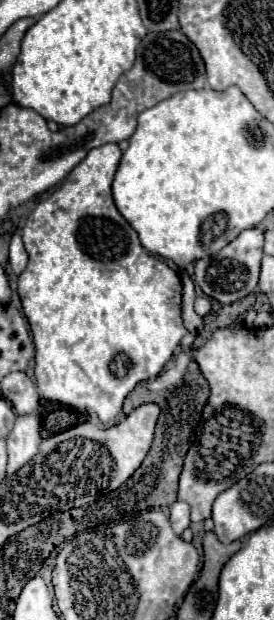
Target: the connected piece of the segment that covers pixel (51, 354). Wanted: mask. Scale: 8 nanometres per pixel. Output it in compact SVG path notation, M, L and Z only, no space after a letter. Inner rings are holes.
M106 143L102 147L92 149L86 155L86 159L70 171L70 175L64 179L64 183L48 199L44 199L36 205L36 209L26 219L26 225L22 227L22 241L24 241L24 249L28 253L28 265L18 277L18 295L20 295L22 309L24 309L24 315L28 317L32 337L34 337L34 349L36 349L34 377L36 377L36 387L38 387L40 395L44 399L58 401L62 405L70 405L78 411L94 411L100 417L100 421L114 419L122 411L126 395L140 381L156 377L162 371L162 367L170 361L180 339L188 333L186 327L182 325L182 281L180 281L180 275L174 269L170 269L162 259L158 259L142 249L136 231L118 213L118 209L112 201L110 185L114 181L114 173L120 163L120 157L122 157L122 151L116 143Z

